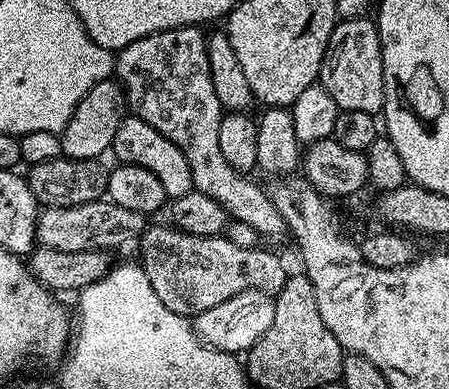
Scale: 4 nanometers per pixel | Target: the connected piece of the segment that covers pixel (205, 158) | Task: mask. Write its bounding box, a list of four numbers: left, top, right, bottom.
[115,25,287,238]

